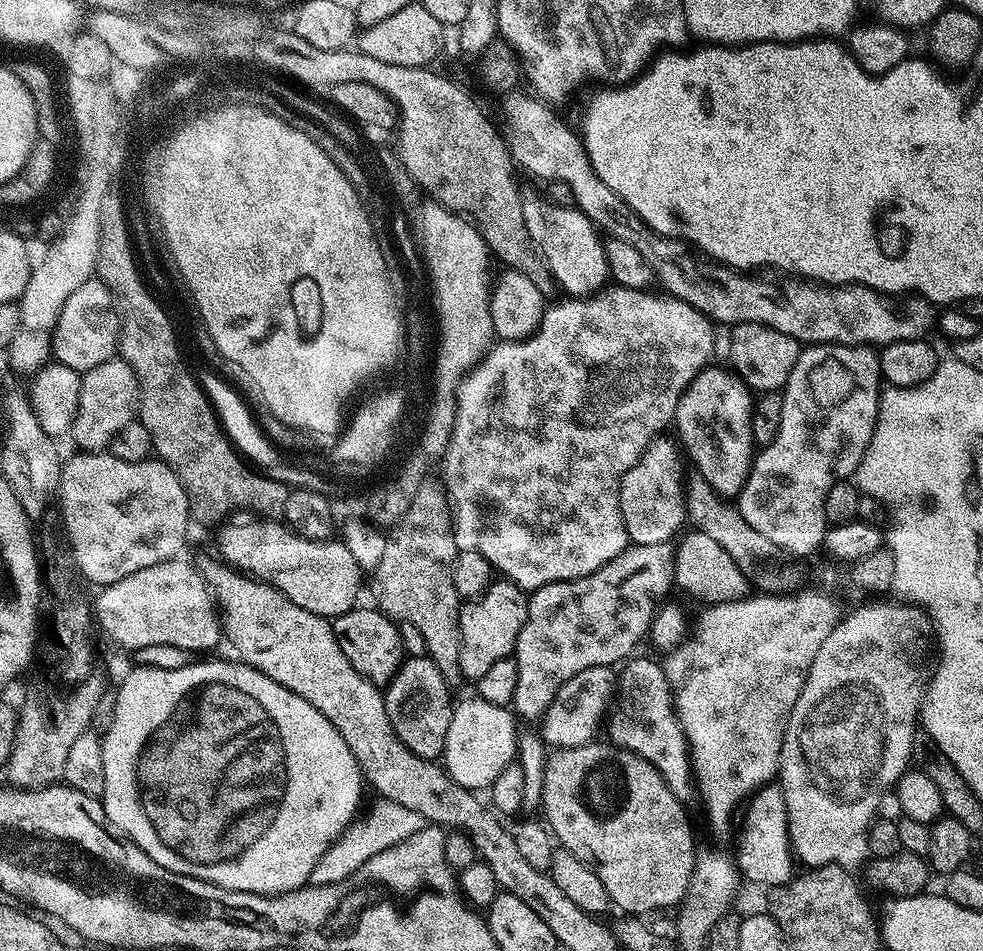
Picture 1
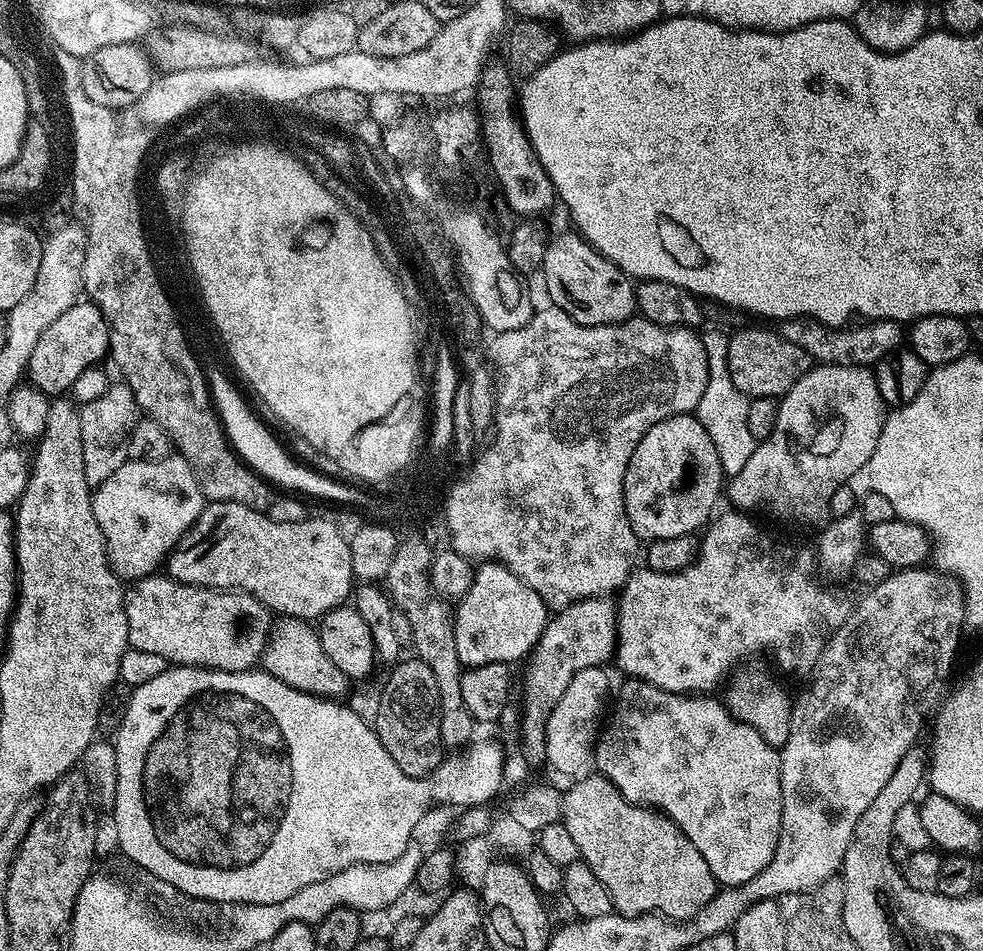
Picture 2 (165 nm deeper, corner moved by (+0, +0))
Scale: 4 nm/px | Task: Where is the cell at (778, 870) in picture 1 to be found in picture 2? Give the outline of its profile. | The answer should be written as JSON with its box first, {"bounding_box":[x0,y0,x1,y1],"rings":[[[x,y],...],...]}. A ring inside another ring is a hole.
{"bounding_box":[594,678,782,885],"rings":[[[628,678],[623,682],[625,684],[620,688],[620,697],[617,700],[615,697],[610,708],[610,715],[607,717],[596,742],[594,749],[595,771],[608,779],[622,794],[622,798],[626,798],[632,804],[643,804],[654,808],[657,812],[663,812],[668,819],[673,820],[682,830],[682,834],[686,834],[686,838],[690,838],[690,842],[694,842],[694,846],[698,846],[698,854],[702,854],[702,858],[706,858],[706,866],[710,866],[717,885],[745,884],[758,874],[762,874],[762,870],[766,870],[766,866],[770,866],[770,862],[774,858],[782,826],[782,762],[779,751],[771,748],[766,742],[766,738],[762,738],[762,734],[758,734],[758,730],[754,730],[749,724],[743,724],[740,720],[735,720],[719,699],[702,694],[667,692],[653,684],[645,684],[643,680]]]}

